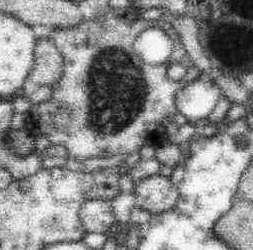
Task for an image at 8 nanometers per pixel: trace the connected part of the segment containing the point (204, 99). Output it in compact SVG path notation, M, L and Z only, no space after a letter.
M200 76L177 91L176 109L188 122L206 122L221 95L219 87L213 81Z

